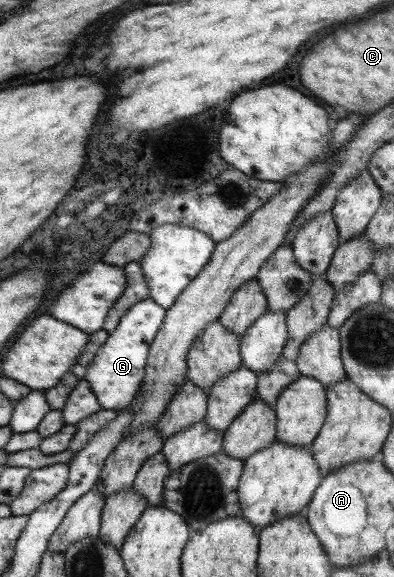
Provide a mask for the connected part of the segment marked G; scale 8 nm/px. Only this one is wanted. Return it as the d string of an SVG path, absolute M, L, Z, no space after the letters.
M144 299L132 303L129 310L116 323L116 329L108 334L106 341L98 349L96 357L88 365L83 378L88 382L88 388L94 394L100 409L119 411L135 398L140 382L144 378L150 343L154 340L163 317L164 311L160 306L150 299Z

